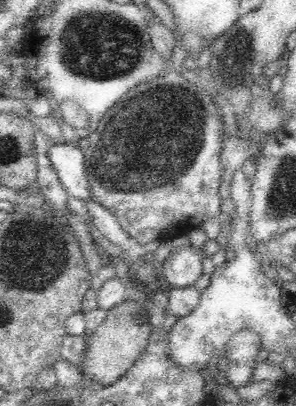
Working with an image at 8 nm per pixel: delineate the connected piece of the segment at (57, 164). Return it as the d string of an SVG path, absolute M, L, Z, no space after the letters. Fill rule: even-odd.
M52 143L49 156L68 196L87 201L90 200L90 185L86 179L84 155L78 150L80 144Z

